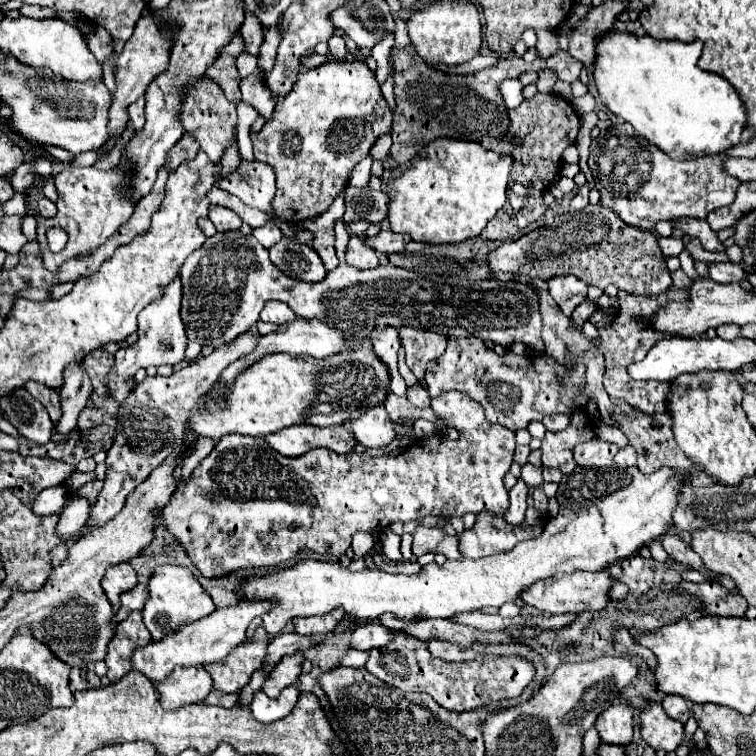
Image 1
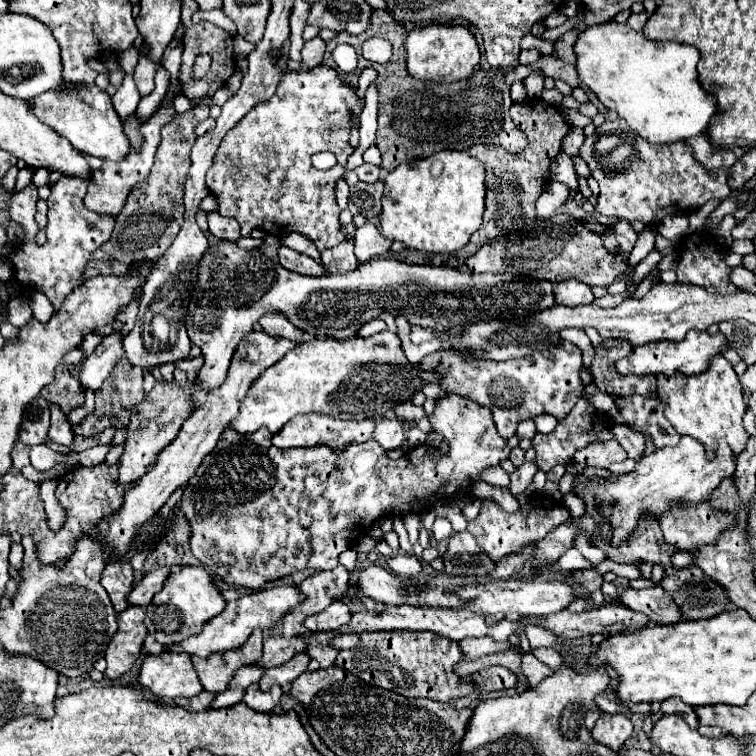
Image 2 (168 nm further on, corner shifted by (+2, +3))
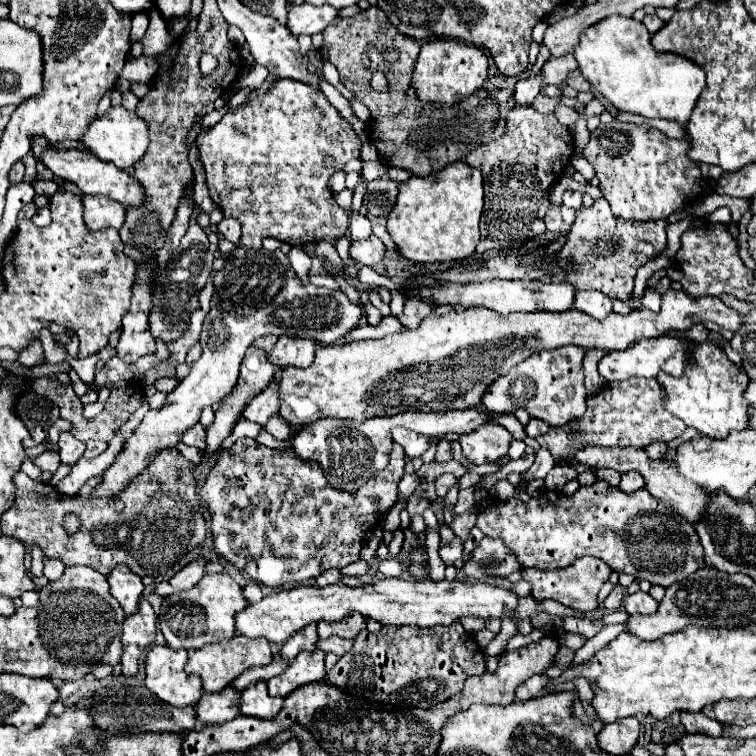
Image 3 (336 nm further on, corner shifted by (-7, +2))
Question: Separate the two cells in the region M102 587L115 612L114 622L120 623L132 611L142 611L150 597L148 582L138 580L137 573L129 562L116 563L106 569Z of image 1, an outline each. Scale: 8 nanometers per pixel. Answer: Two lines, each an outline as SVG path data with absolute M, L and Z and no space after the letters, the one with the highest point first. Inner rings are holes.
M129 562L116 563L106 569L102 587L111 602L112 612L117 612L118 608L121 608L121 594L133 589L139 582L137 573Z
M144 579L140 580L136 587L121 594L121 608L118 608L117 612L115 612L114 622L120 623L120 621L127 618L132 611L142 611L148 597L150 597L148 582Z

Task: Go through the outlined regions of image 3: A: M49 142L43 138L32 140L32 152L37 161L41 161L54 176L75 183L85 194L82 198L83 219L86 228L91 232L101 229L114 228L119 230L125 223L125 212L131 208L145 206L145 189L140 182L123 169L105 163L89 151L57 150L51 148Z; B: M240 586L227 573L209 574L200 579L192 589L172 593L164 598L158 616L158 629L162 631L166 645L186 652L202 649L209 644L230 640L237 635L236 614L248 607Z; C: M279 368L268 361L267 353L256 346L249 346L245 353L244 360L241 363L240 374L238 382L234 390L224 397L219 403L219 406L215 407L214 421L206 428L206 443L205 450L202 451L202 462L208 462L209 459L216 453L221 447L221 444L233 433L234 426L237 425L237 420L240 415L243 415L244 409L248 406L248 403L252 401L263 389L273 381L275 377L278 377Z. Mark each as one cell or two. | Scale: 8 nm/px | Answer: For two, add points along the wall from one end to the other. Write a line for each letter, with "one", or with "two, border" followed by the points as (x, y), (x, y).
A: two, border (85, 196), (108, 196), (117, 201), (126, 210)
B: one
C: one

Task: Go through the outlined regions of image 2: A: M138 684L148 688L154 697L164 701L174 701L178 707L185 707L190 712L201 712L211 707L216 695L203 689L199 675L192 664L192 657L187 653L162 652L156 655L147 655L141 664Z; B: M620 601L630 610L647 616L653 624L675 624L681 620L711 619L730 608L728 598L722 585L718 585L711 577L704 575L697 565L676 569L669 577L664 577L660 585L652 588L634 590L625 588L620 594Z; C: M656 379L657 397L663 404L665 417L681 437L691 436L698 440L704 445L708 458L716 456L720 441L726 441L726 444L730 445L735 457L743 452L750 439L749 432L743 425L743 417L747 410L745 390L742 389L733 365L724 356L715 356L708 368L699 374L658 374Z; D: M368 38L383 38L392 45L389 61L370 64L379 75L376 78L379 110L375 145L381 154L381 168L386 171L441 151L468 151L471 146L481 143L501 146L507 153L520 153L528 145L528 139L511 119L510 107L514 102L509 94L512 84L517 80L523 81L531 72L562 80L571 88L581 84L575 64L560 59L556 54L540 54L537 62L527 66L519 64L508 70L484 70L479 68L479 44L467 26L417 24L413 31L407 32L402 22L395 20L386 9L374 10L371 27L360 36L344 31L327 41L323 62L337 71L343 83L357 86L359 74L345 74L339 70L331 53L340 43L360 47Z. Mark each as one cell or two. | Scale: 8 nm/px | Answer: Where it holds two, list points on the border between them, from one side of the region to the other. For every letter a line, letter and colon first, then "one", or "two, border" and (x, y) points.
A: two, border (204, 689), (190, 697), (179, 696), (173, 700)
B: two, border (659, 585), (671, 596), (682, 612), (684, 619)
C: one
D: two, border (408, 32), (404, 41), (405, 65), (416, 78), (452, 82), (467, 77), (478, 67)

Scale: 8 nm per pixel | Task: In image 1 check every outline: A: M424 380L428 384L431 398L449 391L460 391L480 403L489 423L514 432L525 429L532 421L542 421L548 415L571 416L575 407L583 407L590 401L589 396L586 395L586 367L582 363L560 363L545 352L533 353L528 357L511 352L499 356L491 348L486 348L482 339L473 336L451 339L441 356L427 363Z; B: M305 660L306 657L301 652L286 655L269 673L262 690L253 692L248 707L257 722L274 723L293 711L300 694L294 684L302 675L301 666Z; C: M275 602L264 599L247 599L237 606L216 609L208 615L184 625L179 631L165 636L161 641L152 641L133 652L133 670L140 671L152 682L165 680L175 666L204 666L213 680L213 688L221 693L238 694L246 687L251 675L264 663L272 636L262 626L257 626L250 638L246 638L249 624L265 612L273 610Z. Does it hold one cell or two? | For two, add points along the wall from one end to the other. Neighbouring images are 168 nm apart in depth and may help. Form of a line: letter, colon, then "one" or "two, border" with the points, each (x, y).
A: one
B: two, border (293, 685), (286, 686), (275, 698), (268, 696), (262, 689)
C: two, border (246, 638), (222, 659), (204, 666)

